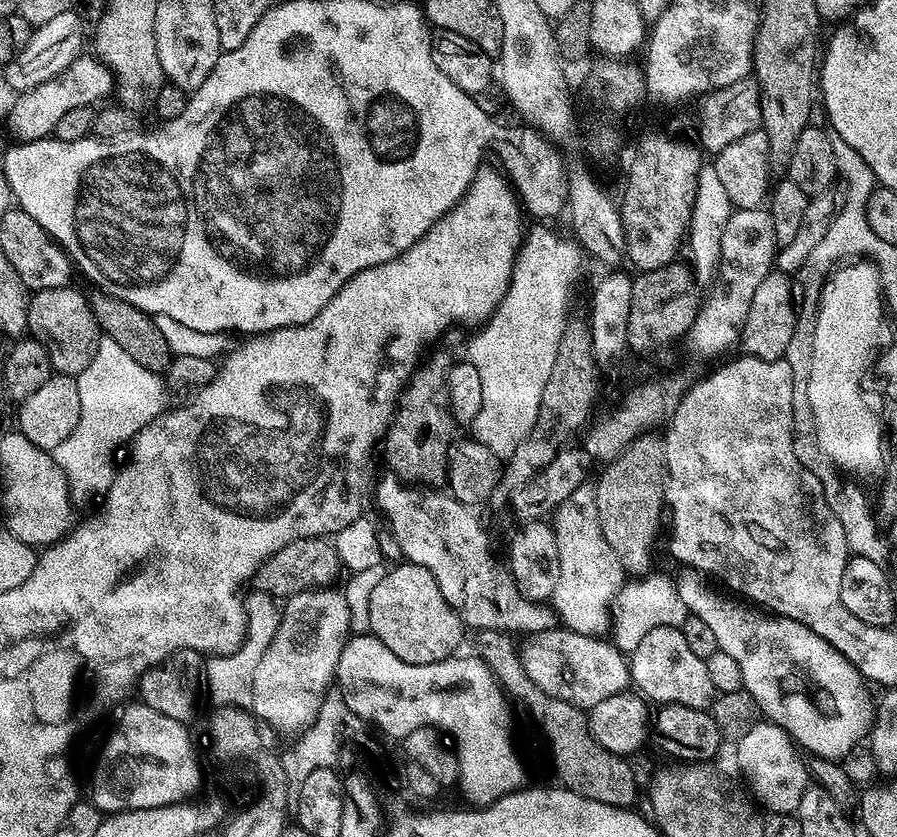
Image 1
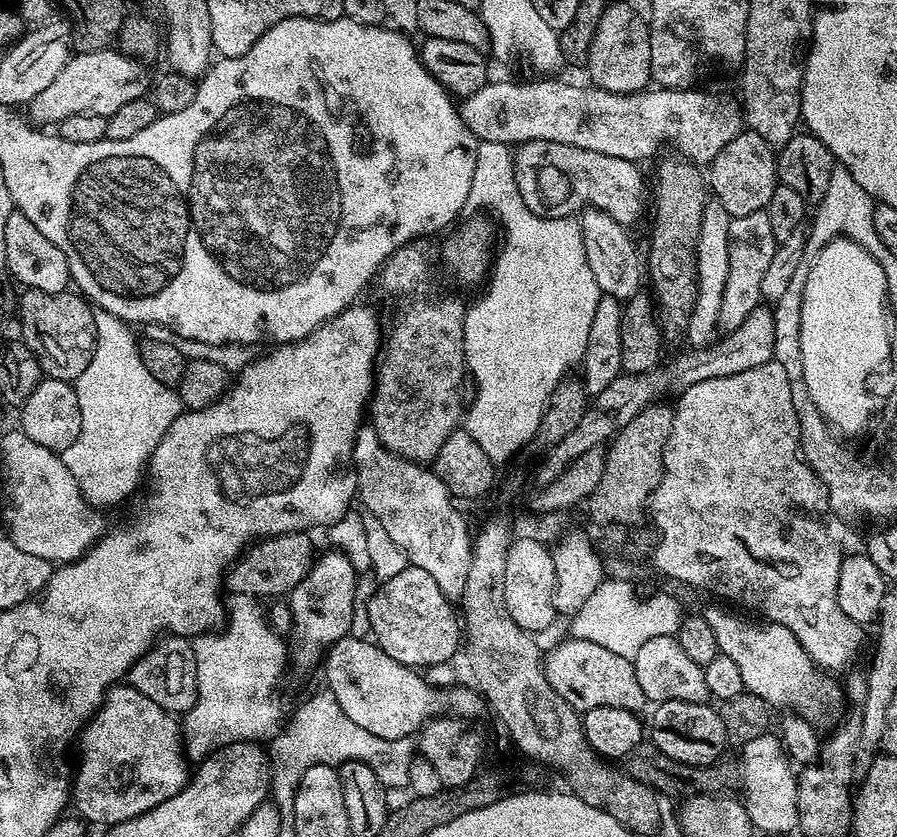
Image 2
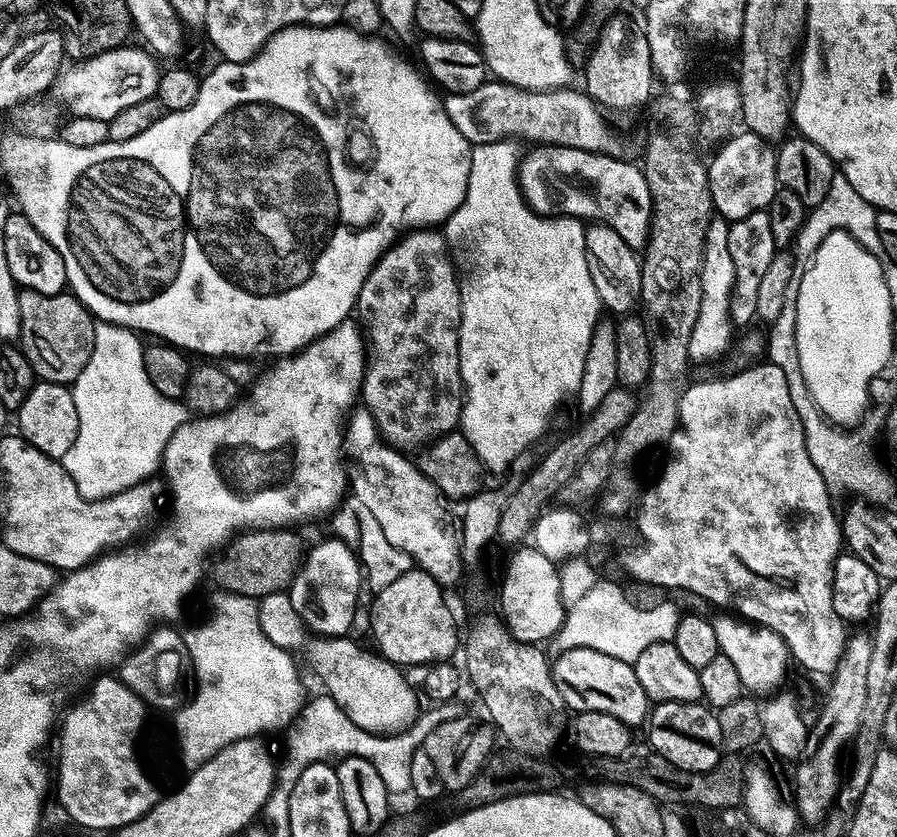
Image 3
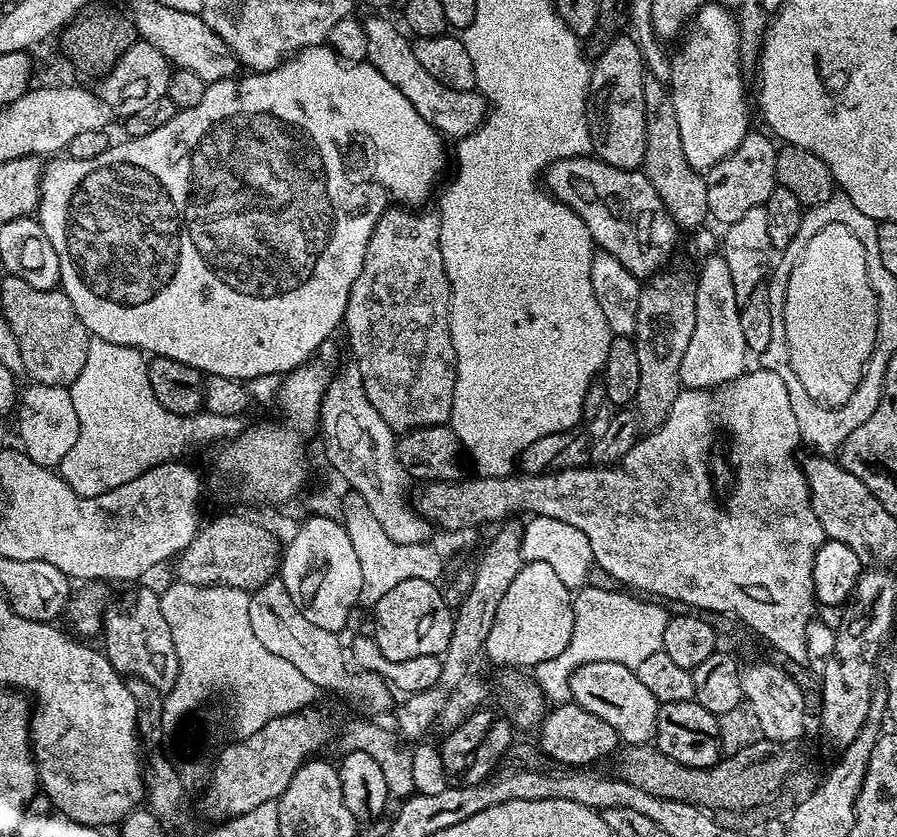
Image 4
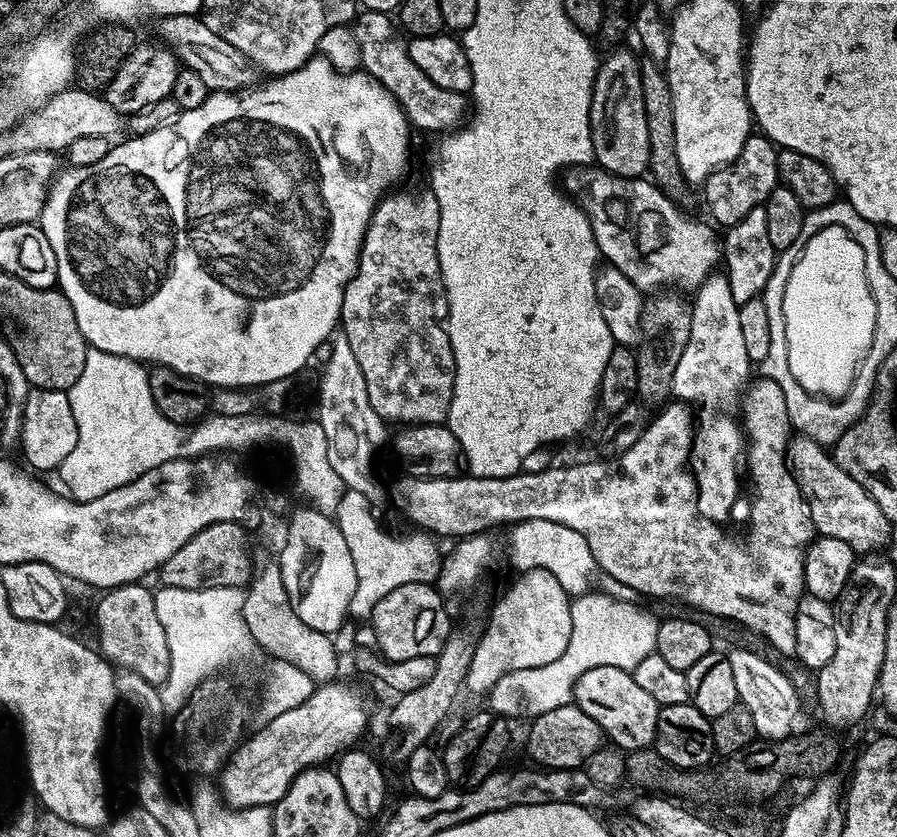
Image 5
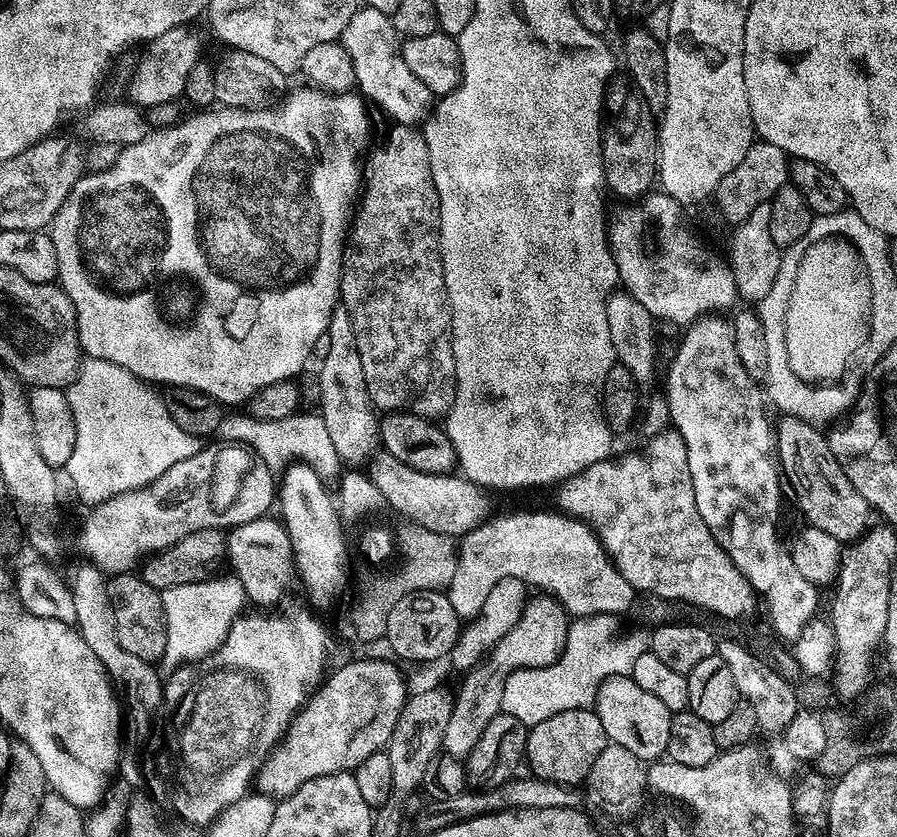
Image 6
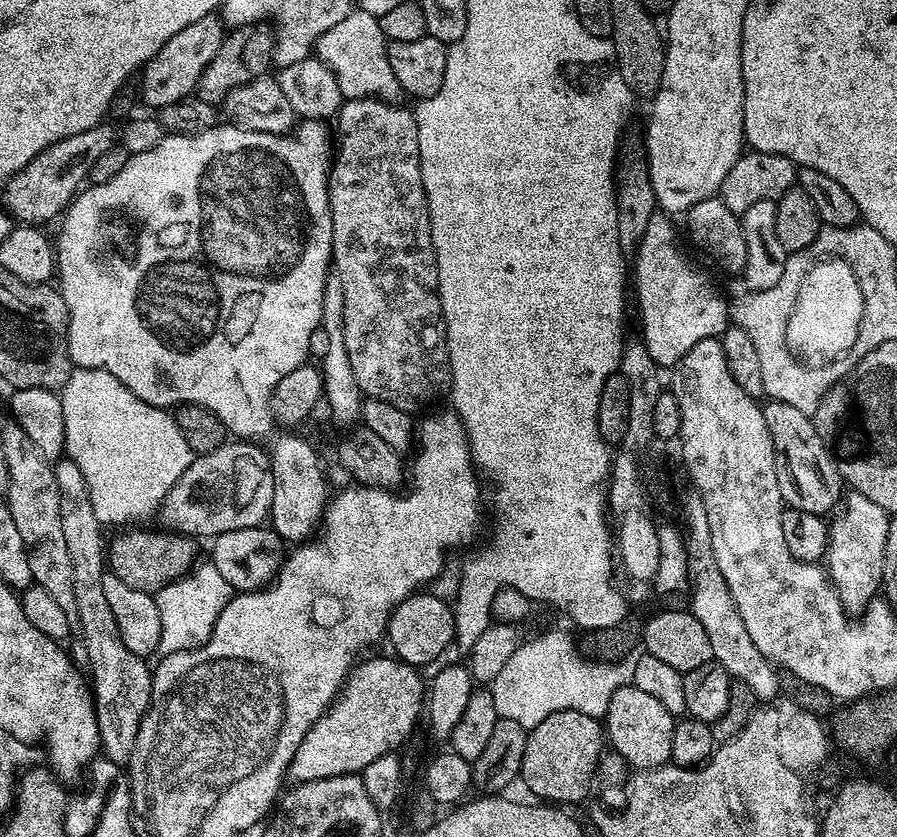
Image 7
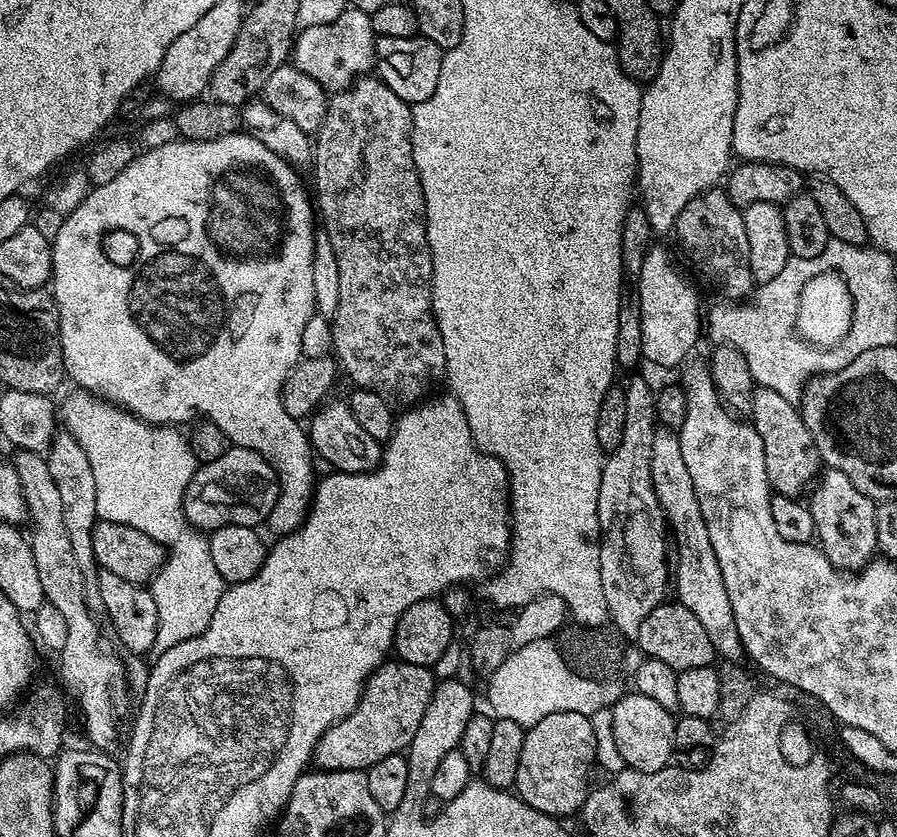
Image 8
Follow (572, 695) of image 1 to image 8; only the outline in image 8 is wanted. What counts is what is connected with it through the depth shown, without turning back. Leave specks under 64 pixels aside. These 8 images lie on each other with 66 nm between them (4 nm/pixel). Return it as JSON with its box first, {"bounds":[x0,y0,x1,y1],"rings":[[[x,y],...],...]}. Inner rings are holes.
{"bounds":[611,690,677,772],"rings":[[[632,690],[620,697],[611,707],[614,718],[614,737],[618,751],[625,765],[636,772],[657,772],[673,763],[672,754],[677,751],[675,744],[675,726],[677,721],[673,713],[662,710],[654,698]]]}

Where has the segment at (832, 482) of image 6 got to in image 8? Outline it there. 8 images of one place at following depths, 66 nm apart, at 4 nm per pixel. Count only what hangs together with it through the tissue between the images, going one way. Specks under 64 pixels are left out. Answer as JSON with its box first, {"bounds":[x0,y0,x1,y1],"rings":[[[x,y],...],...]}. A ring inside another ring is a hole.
{"bounds":[750,387,822,497],"rings":[[[757,387],[753,394],[750,423],[758,438],[762,438],[762,450],[766,454],[766,478],[773,493],[803,497],[809,485],[819,477],[822,461],[818,446],[814,446],[814,438],[810,438],[810,430],[806,430],[806,422],[802,422],[799,407],[786,402],[786,398],[774,390]]]}

